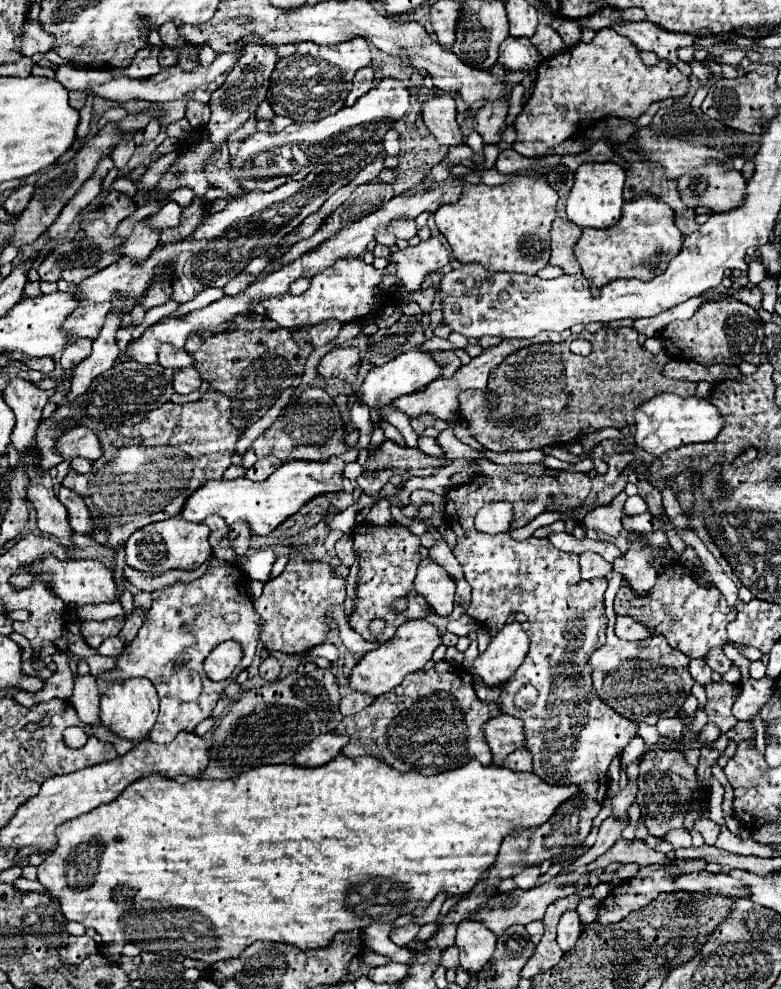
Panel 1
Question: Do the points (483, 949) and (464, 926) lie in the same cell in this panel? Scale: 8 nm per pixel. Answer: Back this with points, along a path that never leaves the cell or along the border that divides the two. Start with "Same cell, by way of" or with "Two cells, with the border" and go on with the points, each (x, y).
Same cell, by way of (472, 940)

